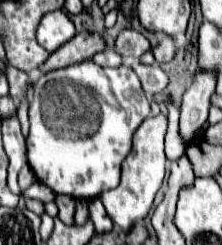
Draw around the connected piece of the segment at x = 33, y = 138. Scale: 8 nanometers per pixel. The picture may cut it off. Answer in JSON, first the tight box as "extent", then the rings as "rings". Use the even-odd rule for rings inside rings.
{"extent":[27,60,151,198],"rings":[[[85,60],[81,64],[73,64],[61,70],[53,70],[43,74],[33,84],[33,100],[29,104],[29,136],[27,136],[27,158],[33,174],[39,182],[49,186],[55,194],[67,194],[71,198],[97,198],[101,192],[111,190],[119,184],[121,162],[131,152],[131,138],[139,124],[151,114],[149,100],[141,88],[137,74],[127,68],[101,68],[93,60]],[[99,104],[101,118],[81,118],[89,106]]]}

